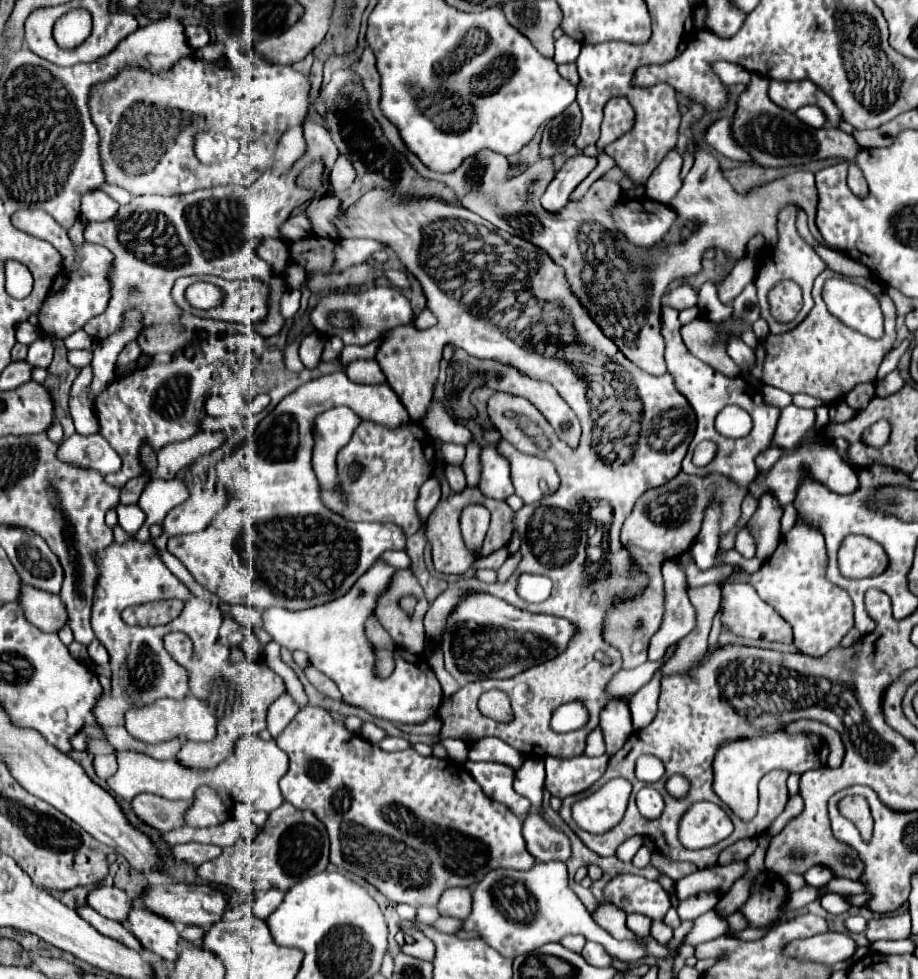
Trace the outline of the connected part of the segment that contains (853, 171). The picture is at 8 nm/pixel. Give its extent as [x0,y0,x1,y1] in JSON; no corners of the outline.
[847,166,868,197]

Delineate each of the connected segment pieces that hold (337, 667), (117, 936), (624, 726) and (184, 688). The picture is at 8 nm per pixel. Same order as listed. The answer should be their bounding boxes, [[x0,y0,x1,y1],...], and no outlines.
[[260,560,442,724],[76,906,144,952],[600,698,632,756],[92,538,210,758]]

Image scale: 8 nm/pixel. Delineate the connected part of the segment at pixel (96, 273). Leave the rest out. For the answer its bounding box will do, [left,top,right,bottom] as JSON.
[12,210,114,340]

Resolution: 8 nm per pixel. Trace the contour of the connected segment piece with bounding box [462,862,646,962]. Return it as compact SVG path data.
M540 862L534 870L490 870L478 888L472 892L472 912L464 920L464 932L478 932L480 938L498 950L504 958L514 960L518 954L530 952L548 942L560 942L568 934L582 934L586 940L598 942L618 960L636 962L646 956L646 950L630 940L614 940L602 930L586 906L568 886L568 872L564 862Z

